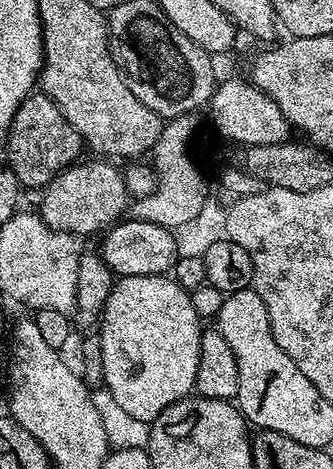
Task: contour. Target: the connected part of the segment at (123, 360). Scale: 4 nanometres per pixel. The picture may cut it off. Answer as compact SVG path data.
M170 276L119 277L110 289L108 300L102 305L102 317L97 336L103 349L102 381L117 404L136 420L154 421L164 408L187 397L194 390L196 368L200 368L200 340L203 319L192 308L189 293L180 288Z

